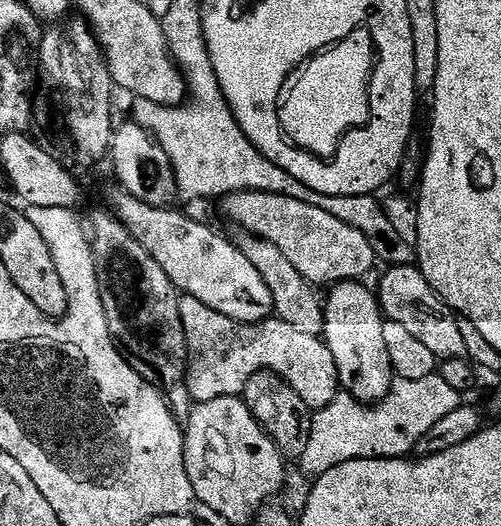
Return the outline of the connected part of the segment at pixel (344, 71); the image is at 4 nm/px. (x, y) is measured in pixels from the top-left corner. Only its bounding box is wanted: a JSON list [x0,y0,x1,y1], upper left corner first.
[279,27,376,158]

